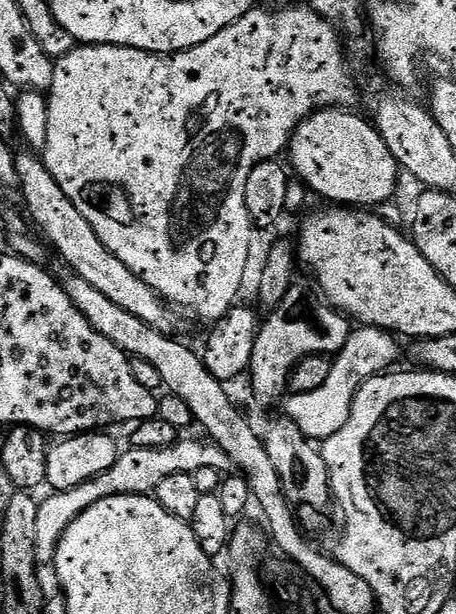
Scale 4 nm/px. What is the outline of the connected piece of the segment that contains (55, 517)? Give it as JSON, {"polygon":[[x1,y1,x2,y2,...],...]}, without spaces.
{"polygon":[[179,441,176,445,168,443,163,448,136,447,137,449,131,449,128,453,120,452,113,465,103,474,73,487,72,490,52,492,51,497,44,496,37,511,37,555,40,562,54,562,59,541,65,535,69,523,73,523,73,519,77,519,89,507,104,501,106,497,130,493,151,495,161,483,161,479,174,473,195,475,198,474,198,469,228,468,229,458,226,449,222,449,218,443,203,441]]}

